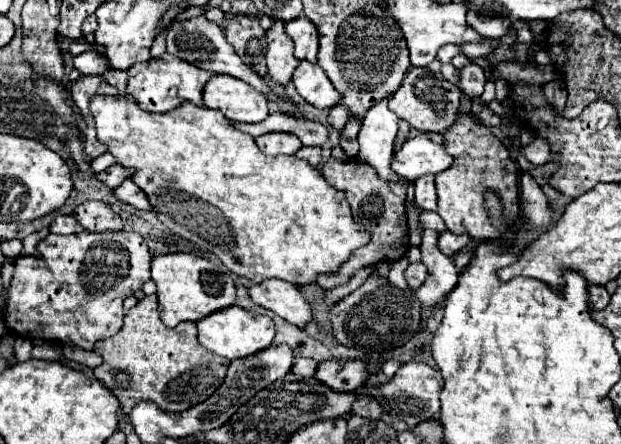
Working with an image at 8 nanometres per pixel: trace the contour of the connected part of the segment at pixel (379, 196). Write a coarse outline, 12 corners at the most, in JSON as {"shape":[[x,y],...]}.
{"shape":[[328,158],[322,176],[372,234],[324,290],[408,252],[410,180],[382,182],[360,158]]}

